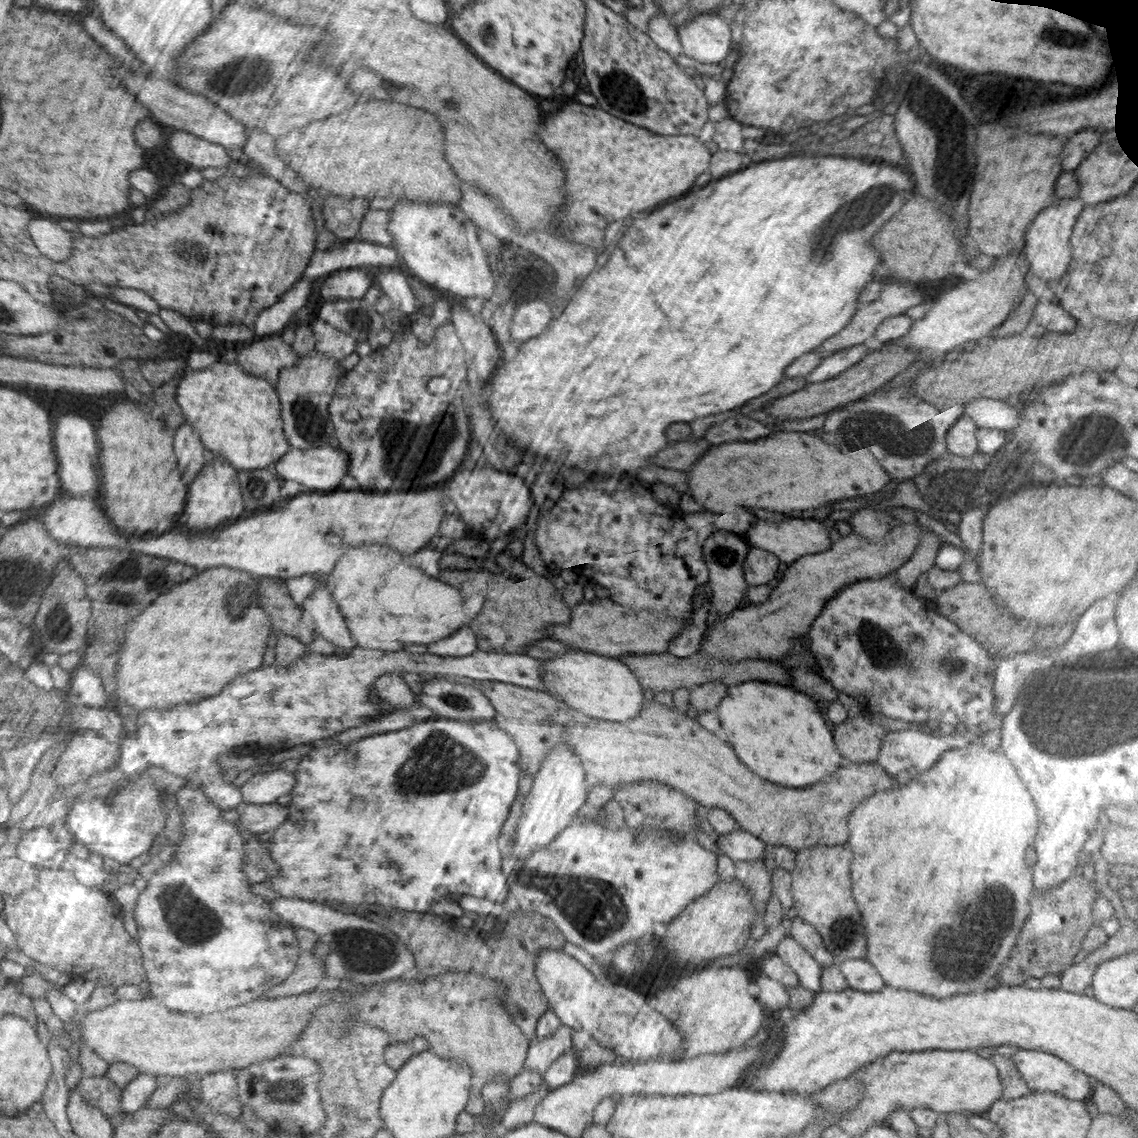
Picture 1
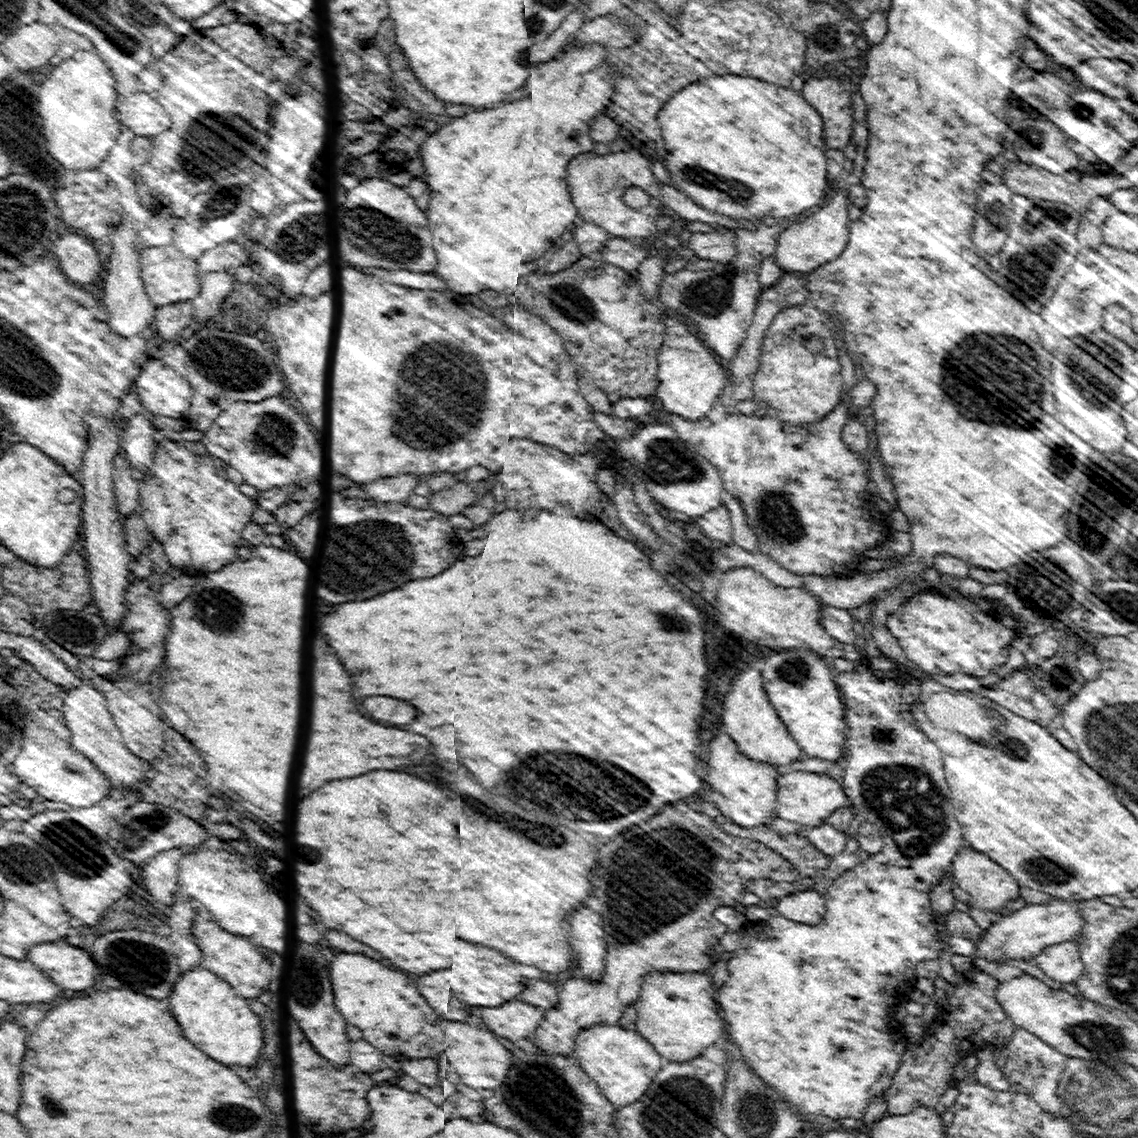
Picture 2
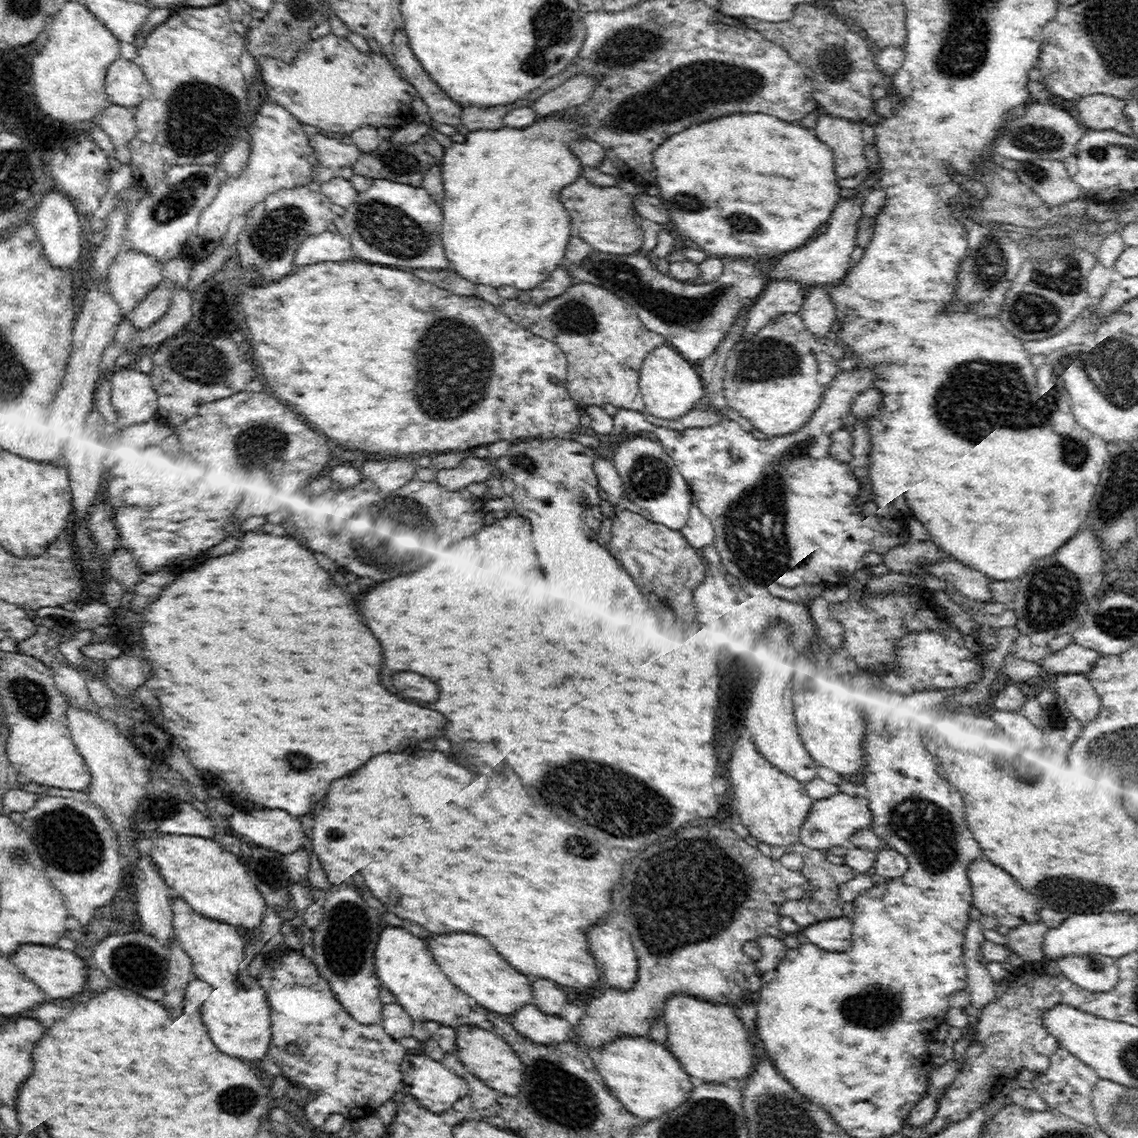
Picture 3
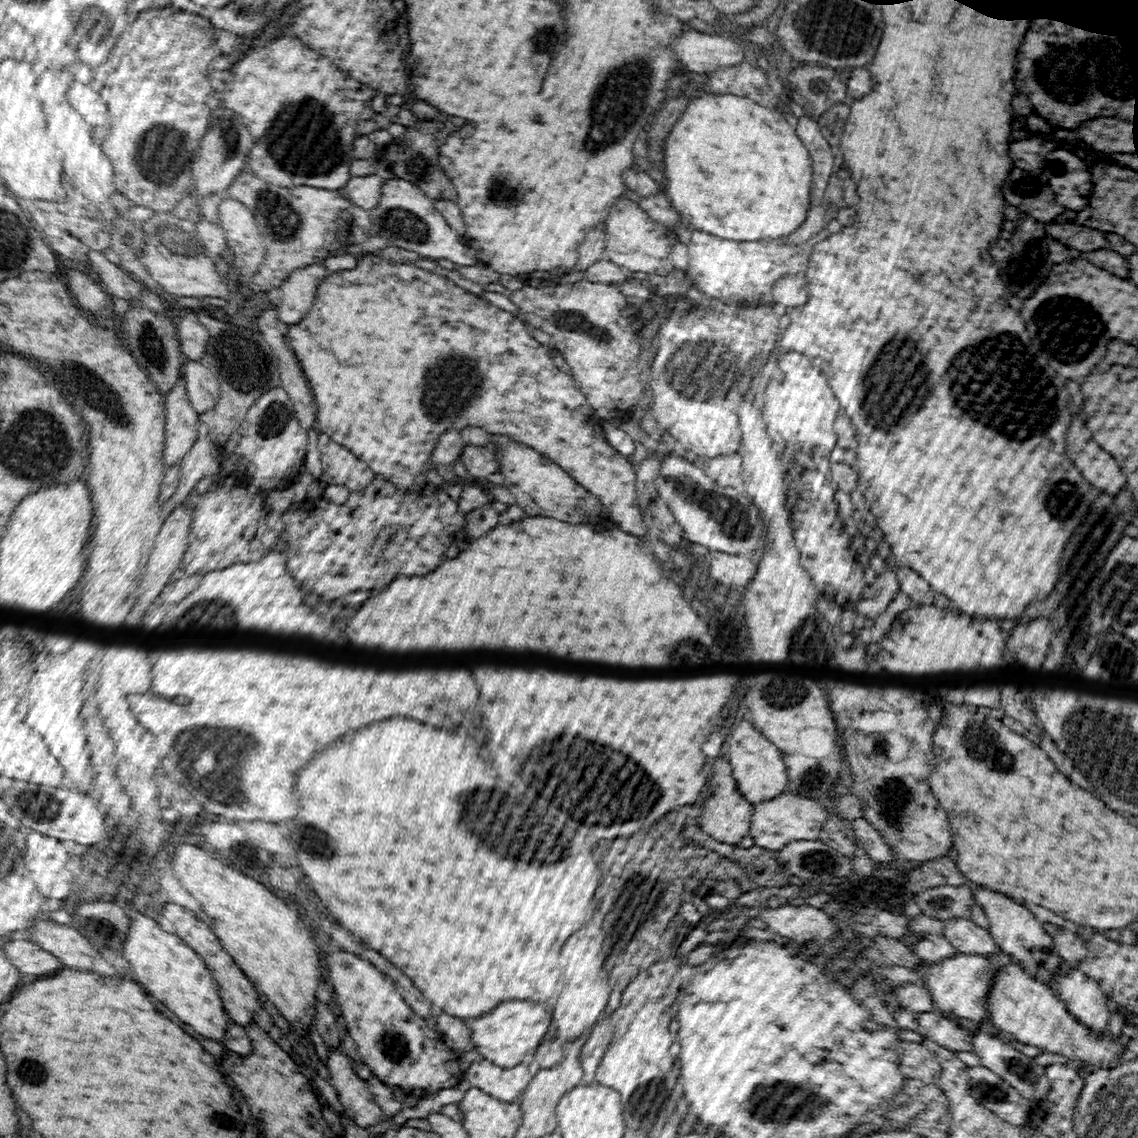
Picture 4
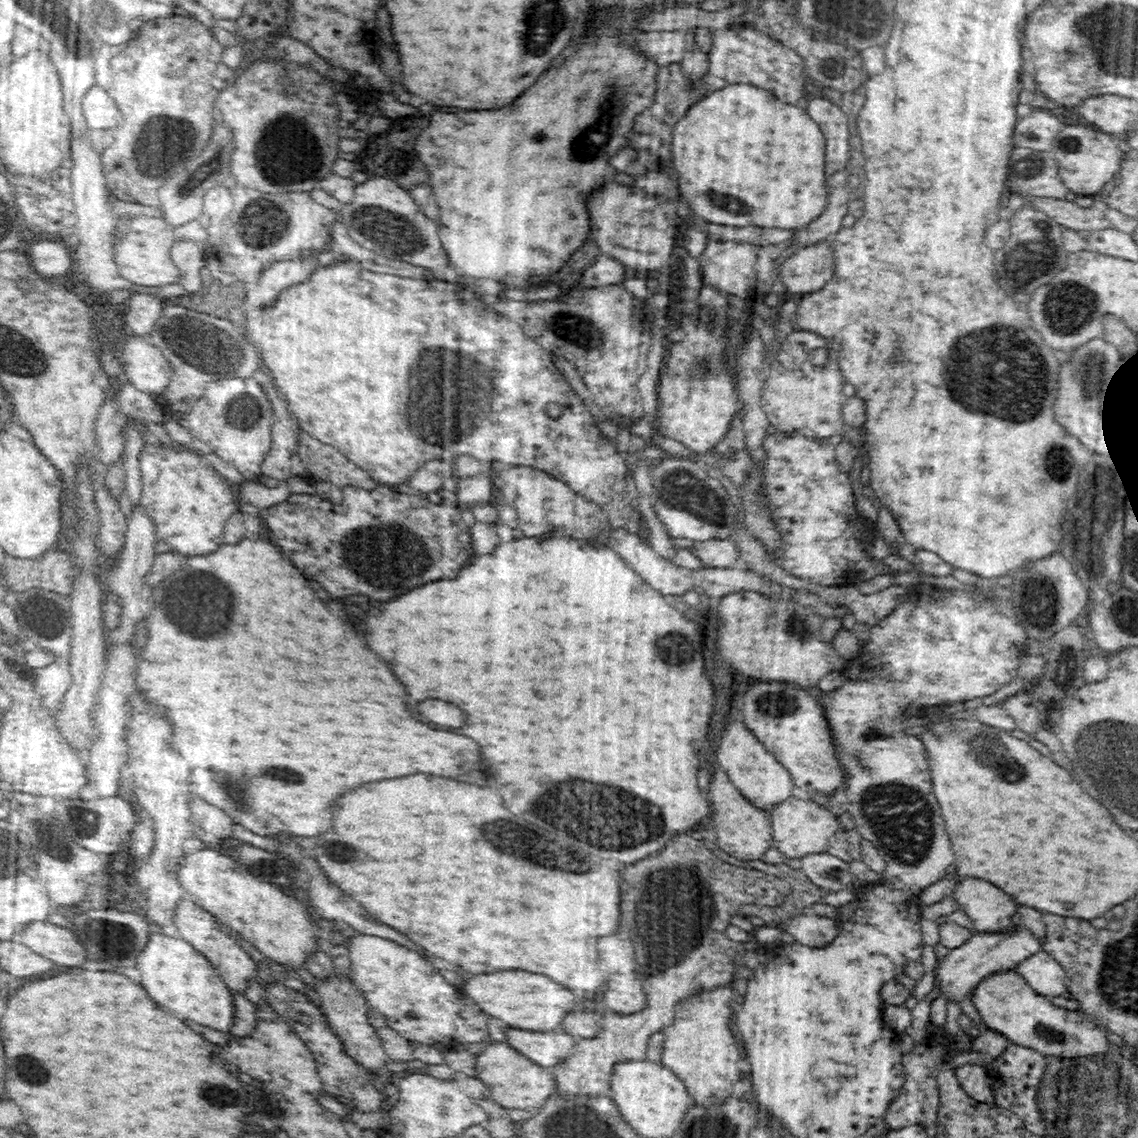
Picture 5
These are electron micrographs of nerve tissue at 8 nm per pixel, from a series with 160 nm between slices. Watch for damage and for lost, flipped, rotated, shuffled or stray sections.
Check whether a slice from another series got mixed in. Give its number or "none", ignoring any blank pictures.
1

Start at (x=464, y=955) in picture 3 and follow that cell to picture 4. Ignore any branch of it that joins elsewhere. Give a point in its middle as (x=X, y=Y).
(x=510, y=1034)

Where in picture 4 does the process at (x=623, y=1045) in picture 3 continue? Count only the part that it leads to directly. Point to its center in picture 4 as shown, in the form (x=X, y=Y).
(x=590, y=1118)

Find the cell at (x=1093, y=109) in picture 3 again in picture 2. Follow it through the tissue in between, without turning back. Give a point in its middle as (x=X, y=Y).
(x=1110, y=76)

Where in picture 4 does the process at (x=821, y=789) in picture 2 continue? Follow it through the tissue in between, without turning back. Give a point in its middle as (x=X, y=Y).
(x=786, y=818)

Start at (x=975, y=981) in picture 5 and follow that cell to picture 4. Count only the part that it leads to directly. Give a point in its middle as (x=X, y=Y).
(x=958, y=987)

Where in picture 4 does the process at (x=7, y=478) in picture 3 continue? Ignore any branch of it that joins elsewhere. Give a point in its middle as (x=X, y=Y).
(x=46, y=535)

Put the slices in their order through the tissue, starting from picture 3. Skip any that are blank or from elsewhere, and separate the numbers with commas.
3, 2, 5, 4

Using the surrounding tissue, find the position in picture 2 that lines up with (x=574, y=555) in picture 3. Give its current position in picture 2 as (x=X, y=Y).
(x=578, y=549)

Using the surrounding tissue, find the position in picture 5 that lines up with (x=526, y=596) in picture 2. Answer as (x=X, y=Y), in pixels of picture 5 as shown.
(x=541, y=629)

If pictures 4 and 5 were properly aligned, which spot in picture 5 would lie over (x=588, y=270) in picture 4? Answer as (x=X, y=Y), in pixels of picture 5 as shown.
(x=585, y=270)

